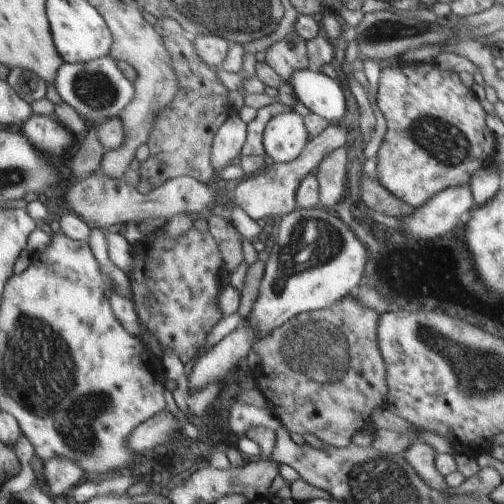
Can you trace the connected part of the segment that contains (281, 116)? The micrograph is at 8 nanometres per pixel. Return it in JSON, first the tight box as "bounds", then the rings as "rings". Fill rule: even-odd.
{"bounds":[263,108,308,163],"rings":[[[292,108],[274,115],[263,132],[266,156],[274,163],[287,163],[297,159],[308,142],[308,131],[299,115]]]}

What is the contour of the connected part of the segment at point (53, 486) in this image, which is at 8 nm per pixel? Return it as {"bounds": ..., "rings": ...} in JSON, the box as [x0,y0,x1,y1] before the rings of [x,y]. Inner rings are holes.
{"bounds":[44,457,84,503],"rings":[[[55,457],[44,461],[44,478],[48,484],[49,498],[55,503],[60,500],[60,497],[65,497],[69,491],[81,482],[84,472],[68,458]]]}

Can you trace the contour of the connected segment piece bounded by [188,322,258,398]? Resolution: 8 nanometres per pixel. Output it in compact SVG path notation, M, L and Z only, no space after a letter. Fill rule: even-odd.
M242 322L229 336L199 355L188 378L188 398L189 394L198 387L212 381L222 382L225 375L236 367L241 359L247 357L257 340L255 333Z

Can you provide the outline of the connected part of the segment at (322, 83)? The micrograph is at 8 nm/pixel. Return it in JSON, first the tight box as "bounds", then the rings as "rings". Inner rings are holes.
{"bounds":[288,68,346,124],"rings":[[[310,68],[296,69],[288,82],[295,98],[312,113],[341,124],[346,112],[346,100],[337,79]]]}

